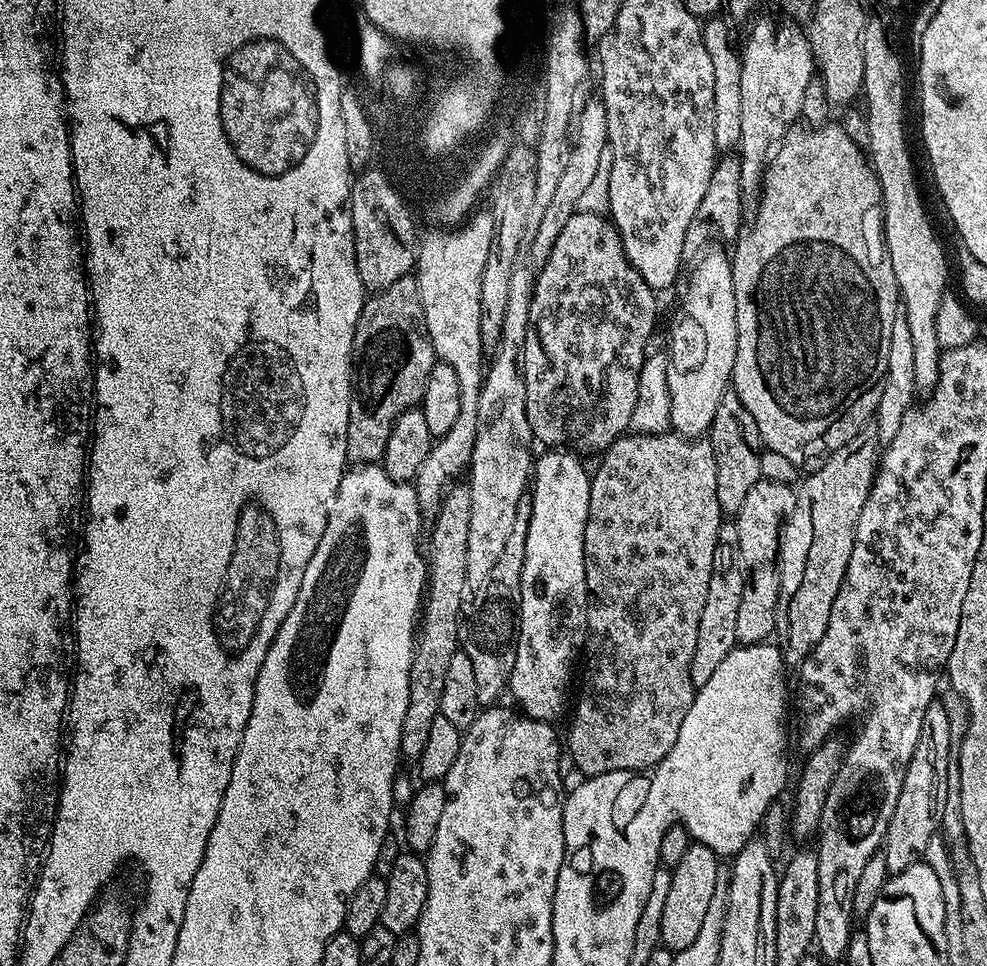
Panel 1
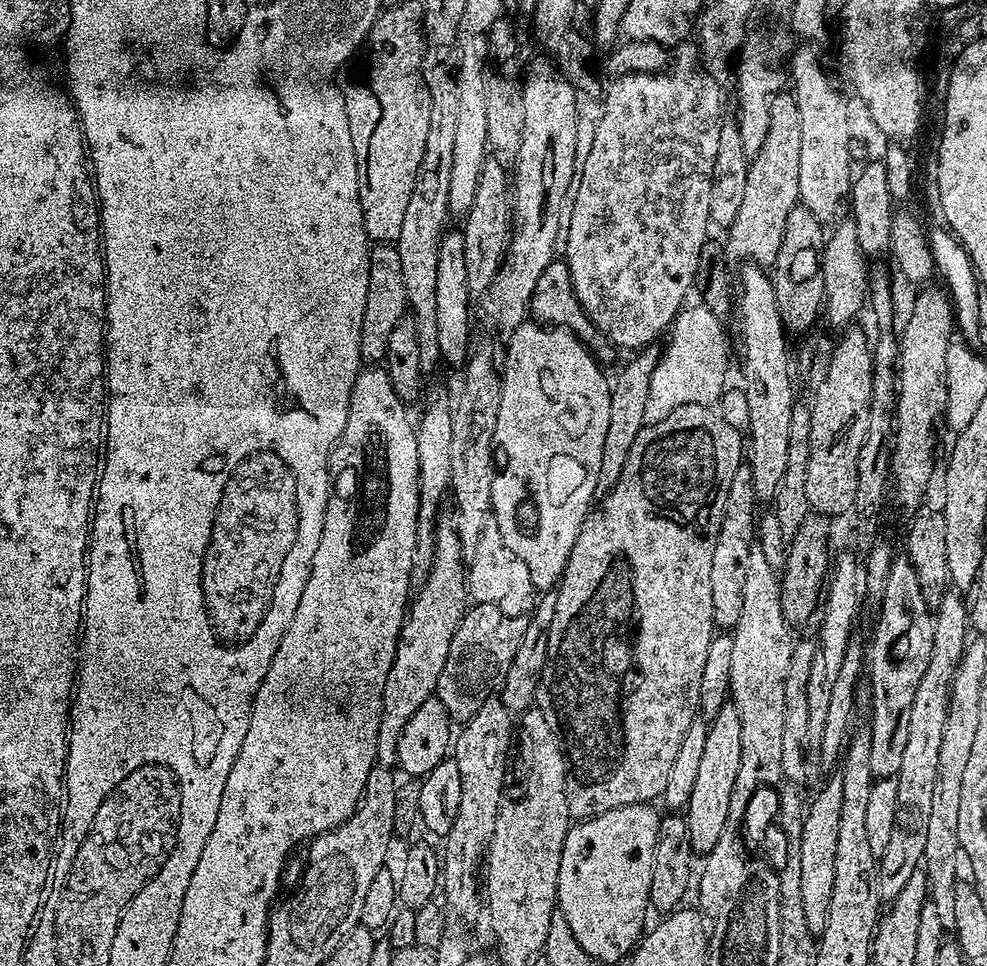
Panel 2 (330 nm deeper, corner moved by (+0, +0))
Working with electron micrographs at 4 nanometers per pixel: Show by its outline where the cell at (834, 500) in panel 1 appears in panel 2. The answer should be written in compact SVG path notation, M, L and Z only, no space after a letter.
M819 514L809 515L802 522L798 534L790 538L786 548L786 559L780 580L782 594L782 610L789 625L804 624L812 615L817 615L822 604L822 593L830 576L830 560L828 564L828 524L829 521Z

